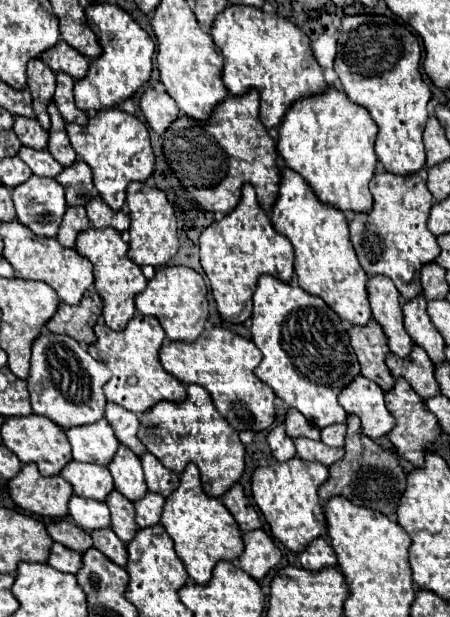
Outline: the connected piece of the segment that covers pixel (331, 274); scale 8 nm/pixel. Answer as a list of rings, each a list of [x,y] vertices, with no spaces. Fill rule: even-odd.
[[[290,168],[282,170],[280,192],[272,208],[272,226],[276,228],[276,232],[284,234],[294,246],[294,270],[300,288],[314,296],[320,296],[348,324],[366,326],[372,320],[366,292],[368,274],[362,270],[350,244],[346,218],[342,212],[330,208],[328,204],[322,204],[314,196],[306,180]]]

